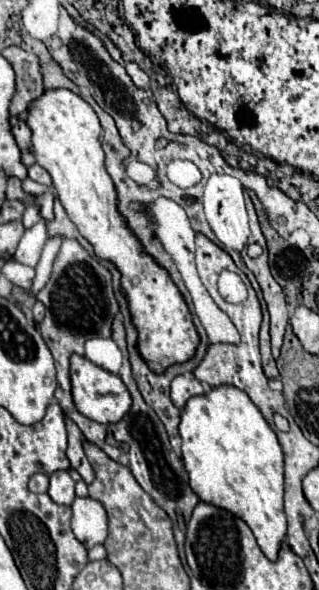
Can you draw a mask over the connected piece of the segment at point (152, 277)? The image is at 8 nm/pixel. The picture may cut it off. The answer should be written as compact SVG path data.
M66 88L44 90L28 104L26 124L32 130L32 152L36 162L50 172L68 216L94 246L96 256L100 260L112 260L122 272L122 290L128 296L130 312L134 312L134 324L138 324L138 332L142 332L142 356L154 360L154 364L190 360L190 352L198 346L198 332L192 316L176 284L170 284L166 270L140 250L138 240L134 240L126 222L118 216L114 184L104 168L96 112L78 94Z

